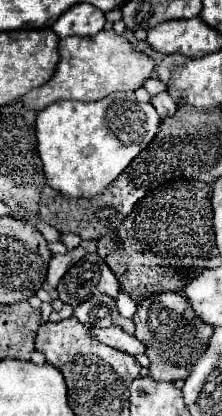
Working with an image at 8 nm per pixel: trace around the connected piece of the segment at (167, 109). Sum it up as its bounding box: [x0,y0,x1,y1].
[150,93,178,117]

